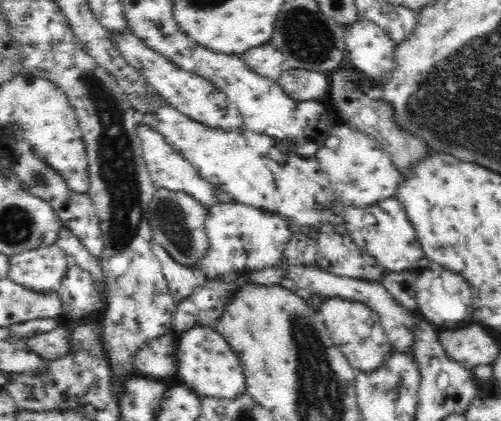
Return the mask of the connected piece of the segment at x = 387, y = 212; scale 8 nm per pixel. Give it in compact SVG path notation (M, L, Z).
M397 198L382 200L371 206L345 206L342 213L344 220L342 228L348 230L359 249L371 254L381 266L386 267L387 271L410 270L424 258L423 248L413 225Z

